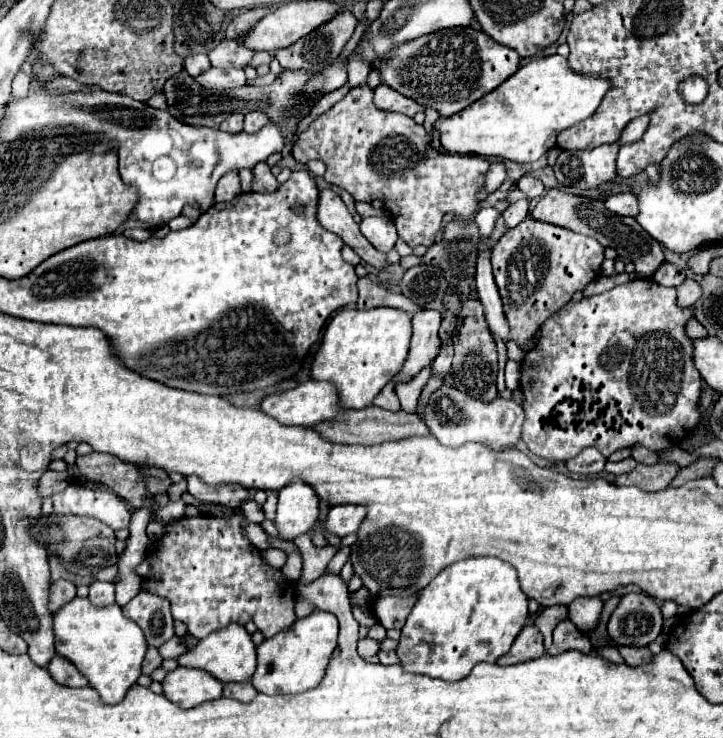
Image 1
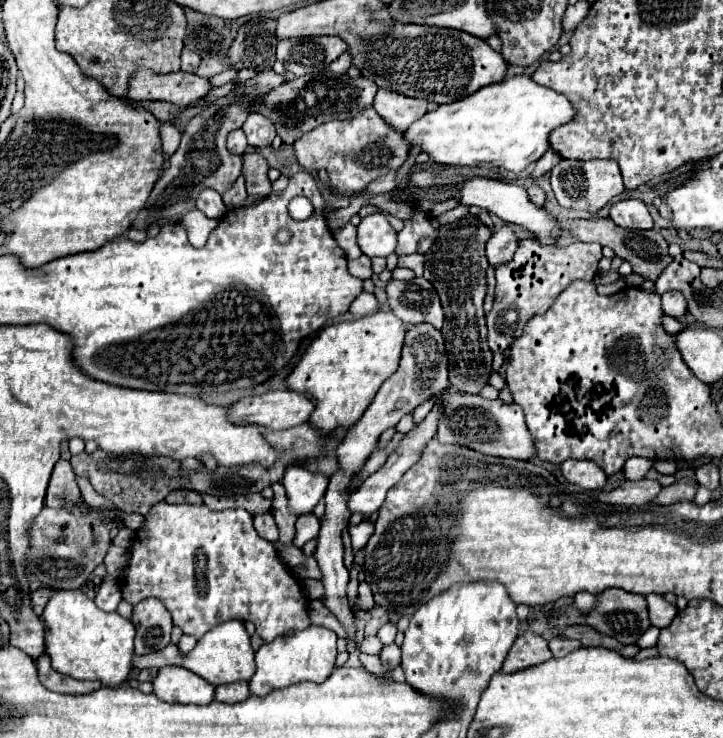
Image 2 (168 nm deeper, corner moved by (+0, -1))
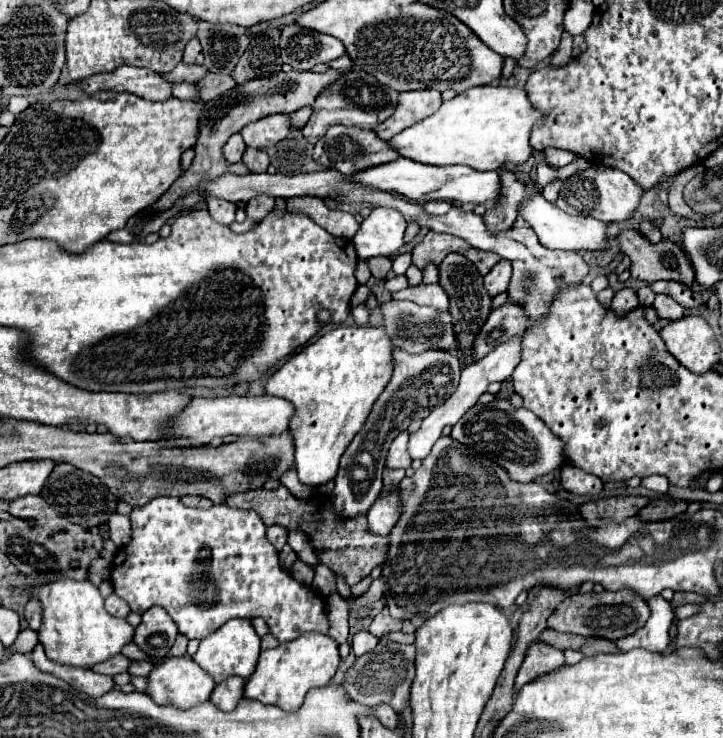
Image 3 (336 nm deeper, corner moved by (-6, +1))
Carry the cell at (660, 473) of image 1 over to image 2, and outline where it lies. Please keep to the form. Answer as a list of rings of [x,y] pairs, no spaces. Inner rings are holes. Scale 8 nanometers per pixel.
[[[647,478],[639,482],[625,480],[619,488],[611,492],[599,492],[595,500],[609,506],[643,506],[649,504],[659,494],[659,490],[661,486],[655,480],[647,480]]]

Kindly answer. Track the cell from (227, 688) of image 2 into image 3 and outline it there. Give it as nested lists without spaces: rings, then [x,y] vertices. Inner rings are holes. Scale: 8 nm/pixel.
[[[231,676],[231,678],[227,678],[215,686],[209,700],[215,702],[217,708],[231,712],[231,710],[235,710],[239,700],[243,698],[243,688],[245,688],[245,680],[239,676]]]

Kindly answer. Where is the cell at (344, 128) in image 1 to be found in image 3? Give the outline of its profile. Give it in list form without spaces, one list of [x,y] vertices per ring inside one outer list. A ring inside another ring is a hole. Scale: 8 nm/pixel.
[[[331,126],[323,138],[317,140],[313,148],[313,160],[325,168],[335,168],[341,174],[357,174],[371,166],[381,166],[391,160],[401,158],[397,150],[391,150],[389,142],[381,140],[373,130],[363,128],[351,128],[351,126]]]

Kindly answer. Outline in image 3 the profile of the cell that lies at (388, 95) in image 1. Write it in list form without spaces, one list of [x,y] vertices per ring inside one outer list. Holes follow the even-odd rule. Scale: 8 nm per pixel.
[[[419,90],[419,92],[399,92],[399,100],[395,104],[395,112],[383,124],[375,128],[377,136],[383,140],[391,140],[403,128],[425,120],[441,106],[441,94],[437,90]]]

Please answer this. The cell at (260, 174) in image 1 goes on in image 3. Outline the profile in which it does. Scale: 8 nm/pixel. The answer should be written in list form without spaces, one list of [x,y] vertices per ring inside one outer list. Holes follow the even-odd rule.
[[[247,148],[243,154],[243,164],[249,168],[249,172],[267,172],[269,156],[263,150]]]

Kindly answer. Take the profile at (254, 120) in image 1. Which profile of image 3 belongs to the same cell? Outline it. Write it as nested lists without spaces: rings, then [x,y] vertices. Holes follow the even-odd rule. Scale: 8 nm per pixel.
[[[287,114],[265,116],[261,120],[255,120],[255,122],[247,124],[241,130],[241,136],[243,136],[245,144],[251,146],[251,148],[275,146],[287,134],[289,134],[289,118],[287,118]]]

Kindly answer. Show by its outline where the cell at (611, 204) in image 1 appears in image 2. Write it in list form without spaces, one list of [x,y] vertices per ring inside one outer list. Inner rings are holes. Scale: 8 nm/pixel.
[[[623,200],[611,206],[611,220],[629,230],[651,230],[653,218],[641,200]]]

